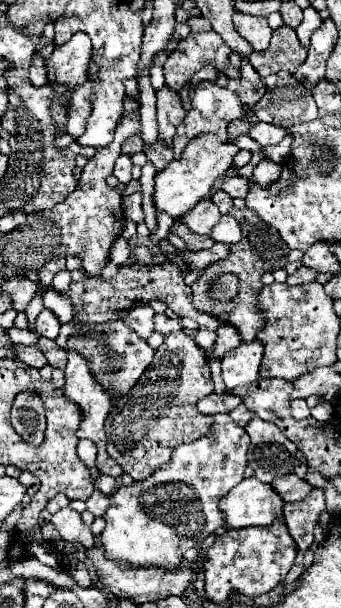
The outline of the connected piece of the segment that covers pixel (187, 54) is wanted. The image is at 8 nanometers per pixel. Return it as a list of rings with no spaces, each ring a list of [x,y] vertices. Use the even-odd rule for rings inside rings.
[[[190,17],[188,19],[190,25],[190,35],[180,41],[178,49],[166,59],[164,63],[164,77],[166,77],[166,85],[172,87],[176,93],[180,93],[180,89],[186,85],[186,81],[204,65],[216,65],[220,73],[224,73],[226,63],[228,63],[228,55],[230,55],[230,47],[220,39],[220,35],[216,31],[212,31],[210,23],[204,17]]]

